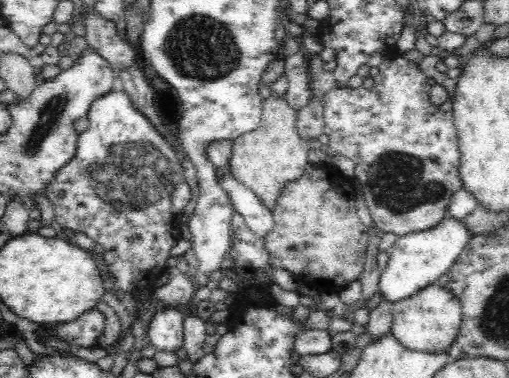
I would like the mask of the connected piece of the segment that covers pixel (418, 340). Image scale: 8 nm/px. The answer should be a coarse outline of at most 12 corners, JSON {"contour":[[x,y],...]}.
{"contour":[[436,283],[393,304],[391,335],[439,353],[456,340],[461,303]]}

